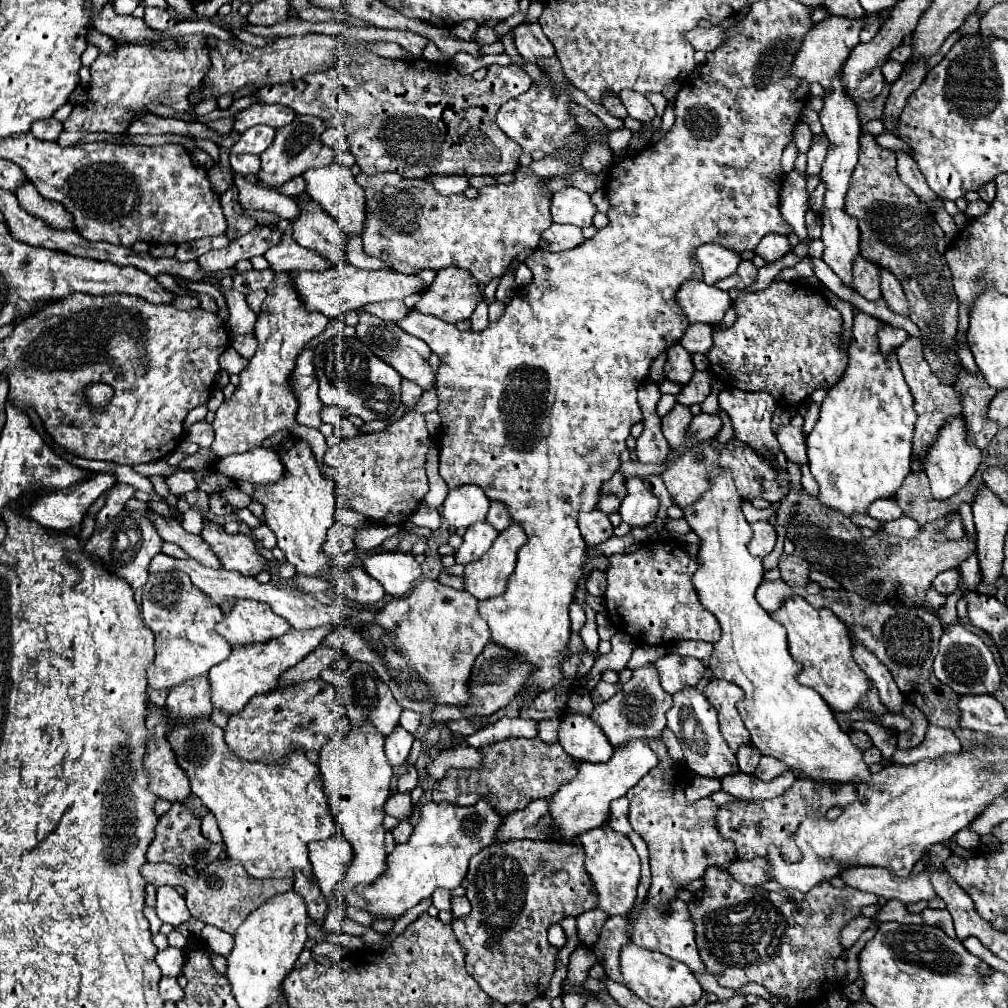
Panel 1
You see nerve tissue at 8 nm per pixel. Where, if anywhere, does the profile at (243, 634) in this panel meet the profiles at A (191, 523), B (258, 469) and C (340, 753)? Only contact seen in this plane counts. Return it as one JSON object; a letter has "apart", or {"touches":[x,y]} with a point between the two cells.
{"A":"apart","B":"apart","C":"apart"}

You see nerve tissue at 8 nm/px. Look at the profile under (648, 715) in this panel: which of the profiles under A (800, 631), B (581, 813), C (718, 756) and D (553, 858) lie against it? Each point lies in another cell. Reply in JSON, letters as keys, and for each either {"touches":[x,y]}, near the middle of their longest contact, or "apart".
{"A":"apart","B":{"touches":[633,738]},"C":{"touches":[668,709]},"D":"apart"}

